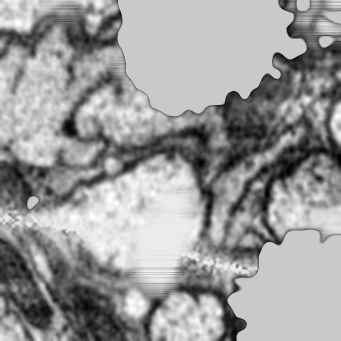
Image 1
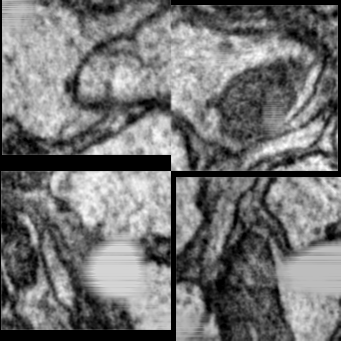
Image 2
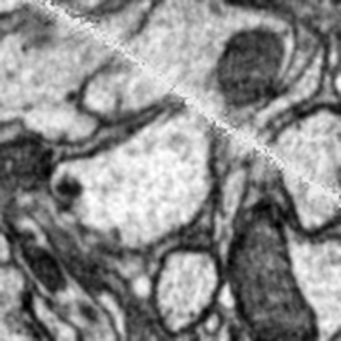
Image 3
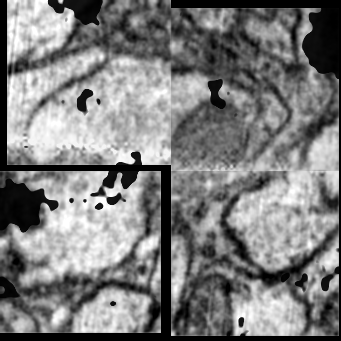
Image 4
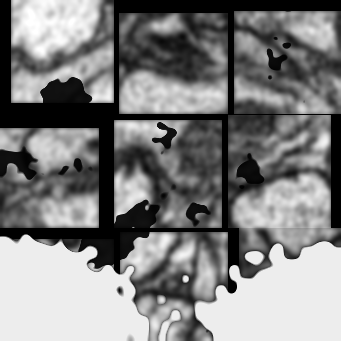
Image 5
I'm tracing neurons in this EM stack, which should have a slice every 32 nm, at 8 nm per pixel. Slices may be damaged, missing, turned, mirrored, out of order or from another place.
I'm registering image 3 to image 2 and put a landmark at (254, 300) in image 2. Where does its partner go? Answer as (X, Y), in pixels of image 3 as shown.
(270, 272)

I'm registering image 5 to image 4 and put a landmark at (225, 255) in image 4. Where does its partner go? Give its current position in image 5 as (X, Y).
(256, 235)

